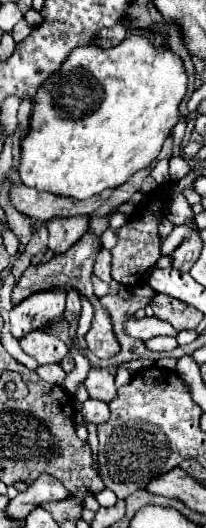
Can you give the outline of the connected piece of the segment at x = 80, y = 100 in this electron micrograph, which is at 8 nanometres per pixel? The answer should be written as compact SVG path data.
M126 34L126 38L114 48L78 46L76 50L72 50L72 54L68 54L68 58L62 62L60 70L56 74L52 74L52 78L48 78L48 82L44 82L44 86L40 86L40 90L36 92L32 114L30 114L30 128L28 128L28 134L24 136L24 140L20 142L18 174L20 174L22 184L28 188L36 188L38 192L50 192L56 196L68 196L68 198L78 198L78 200L86 200L108 188L122 186L134 172L150 166L152 160L156 160L156 156L160 154L162 142L168 138L170 130L178 122L178 104L186 94L186 84L188 84L188 78L186 78L182 60L172 50L156 50L152 42L148 42L146 38L142 38L138 34Z

